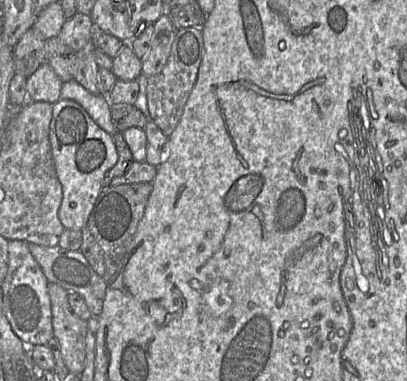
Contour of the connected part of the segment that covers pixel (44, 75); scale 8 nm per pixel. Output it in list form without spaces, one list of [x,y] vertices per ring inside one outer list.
[[[44,62],[27,78],[26,89],[28,101],[44,101],[54,104],[60,100],[63,82],[55,73],[51,65]]]

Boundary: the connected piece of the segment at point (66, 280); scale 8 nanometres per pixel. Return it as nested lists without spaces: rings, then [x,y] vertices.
[[[28,243],[28,247],[41,266],[49,283],[58,284],[68,292],[80,294],[85,300],[92,316],[99,317],[102,312],[108,283],[97,274],[80,250],[71,251],[63,249],[58,245],[46,247],[34,243]]]

